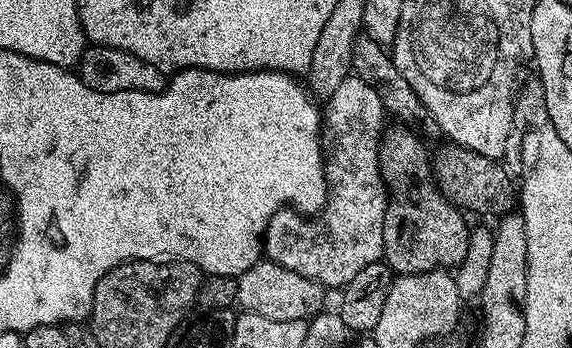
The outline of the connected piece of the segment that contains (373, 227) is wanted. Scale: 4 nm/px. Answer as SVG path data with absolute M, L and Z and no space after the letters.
M350 76L324 103L321 120L321 155L329 195L320 214L312 220L292 208L276 210L265 229L263 254L307 280L326 288L343 288L367 264L382 261L383 220L389 207L389 191L381 175L379 148L387 115L375 88Z

